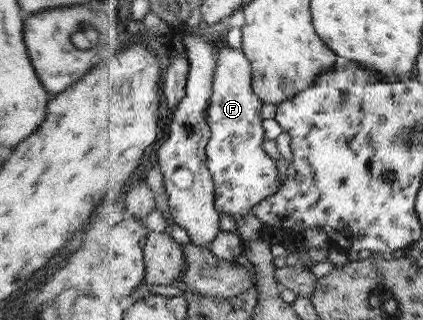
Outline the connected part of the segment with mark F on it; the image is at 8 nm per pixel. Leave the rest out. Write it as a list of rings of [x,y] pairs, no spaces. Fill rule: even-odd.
[[[242,48],[222,49],[209,109],[213,136],[208,146],[208,165],[216,179],[217,207],[236,220],[252,214],[255,207],[277,195],[284,185],[279,164],[265,152],[268,137],[263,119],[264,103],[253,91],[253,82],[253,62],[248,54]]]

